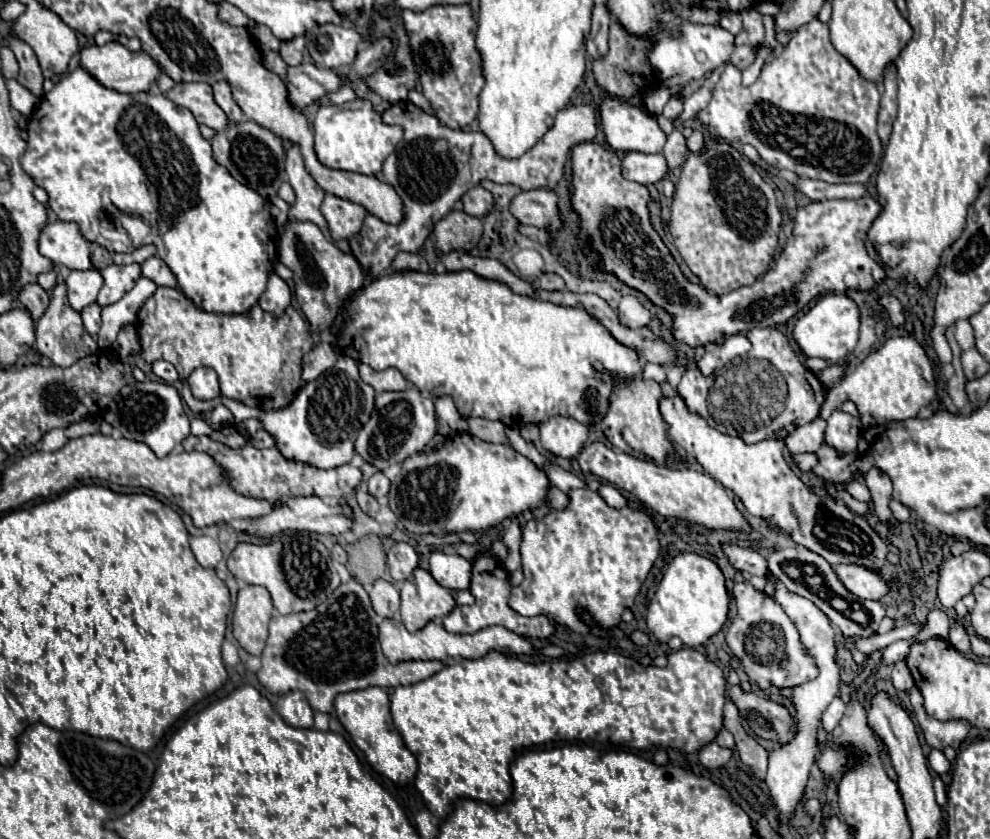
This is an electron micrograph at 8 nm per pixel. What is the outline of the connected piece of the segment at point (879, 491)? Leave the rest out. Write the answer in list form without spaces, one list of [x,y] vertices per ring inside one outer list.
[[[872,468],[868,474],[866,474],[866,486],[872,494],[872,506],[874,506],[874,514],[878,516],[878,520],[882,524],[888,524],[892,520],[892,510],[890,510],[890,496],[892,496],[892,482],[890,478]]]

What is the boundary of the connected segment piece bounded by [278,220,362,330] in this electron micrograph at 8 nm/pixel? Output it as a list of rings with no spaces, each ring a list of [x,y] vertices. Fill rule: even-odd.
[[[286,222],[286,228],[280,234],[278,260],[294,272],[294,292],[304,316],[310,320],[310,324],[318,324],[326,330],[330,330],[332,320],[344,300],[362,286],[362,268],[356,258],[342,252],[314,222]]]

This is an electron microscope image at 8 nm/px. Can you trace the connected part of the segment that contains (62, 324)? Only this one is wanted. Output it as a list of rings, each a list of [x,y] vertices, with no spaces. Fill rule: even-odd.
[[[60,282],[54,290],[52,290],[52,298],[50,298],[50,306],[46,310],[46,314],[38,320],[36,324],[36,342],[34,342],[34,350],[48,358],[54,366],[60,368],[68,368],[74,362],[78,362],[80,358],[86,358],[88,354],[96,354],[98,352],[98,344],[96,340],[84,330],[82,318],[78,312],[74,312],[66,300],[66,286],[64,282]]]

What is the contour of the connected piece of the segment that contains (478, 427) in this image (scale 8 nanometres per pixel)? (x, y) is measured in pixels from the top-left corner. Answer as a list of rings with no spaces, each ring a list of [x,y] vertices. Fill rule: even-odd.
[[[470,418],[468,424],[470,424],[470,432],[474,436],[478,436],[480,440],[500,442],[500,444],[506,442],[506,434],[504,434],[506,426],[502,422],[490,422],[490,420],[484,420],[484,418],[480,418],[480,422],[478,422],[476,418]]]

